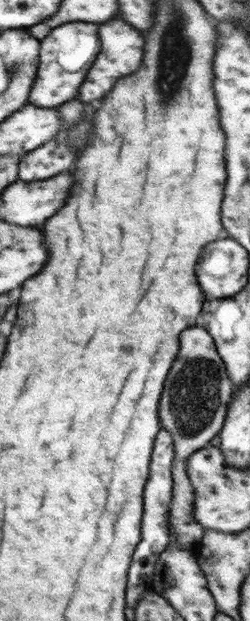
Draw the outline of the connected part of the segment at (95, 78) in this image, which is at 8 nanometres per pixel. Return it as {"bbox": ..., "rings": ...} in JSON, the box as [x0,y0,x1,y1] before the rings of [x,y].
{"bbox":[75,20,142,102],"rings":[[[112,20],[112,22],[100,23],[100,58],[96,58],[96,66],[92,66],[92,74],[88,74],[88,78],[84,78],[84,84],[80,85],[80,92],[76,93],[75,99],[80,102],[90,102],[96,100],[100,96],[104,96],[112,84],[116,82],[116,78],[122,78],[130,72],[134,72],[142,60],[142,36],[138,30],[130,28],[128,22],[122,20]]]}

